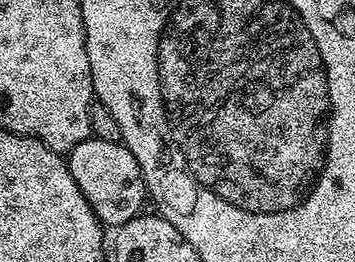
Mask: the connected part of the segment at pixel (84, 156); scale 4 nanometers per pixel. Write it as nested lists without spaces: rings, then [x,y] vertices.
[[[90,138],[71,149],[67,159],[71,178],[75,178],[75,186],[83,190],[83,198],[87,198],[91,210],[101,219],[102,225],[116,230],[131,218],[142,215],[144,208],[141,207],[145,200],[147,204],[145,179],[139,162],[135,162],[135,154],[131,154],[124,143],[116,144]]]

